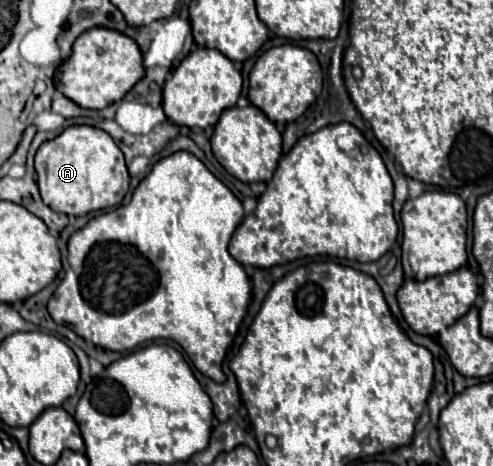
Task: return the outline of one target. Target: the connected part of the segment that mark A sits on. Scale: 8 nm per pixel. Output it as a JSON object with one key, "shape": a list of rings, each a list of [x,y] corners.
{"shape":[[[70,126],[58,138],[44,142],[36,154],[36,174],[44,204],[66,216],[114,208],[122,202],[130,184],[122,150],[104,130],[94,126]]]}

